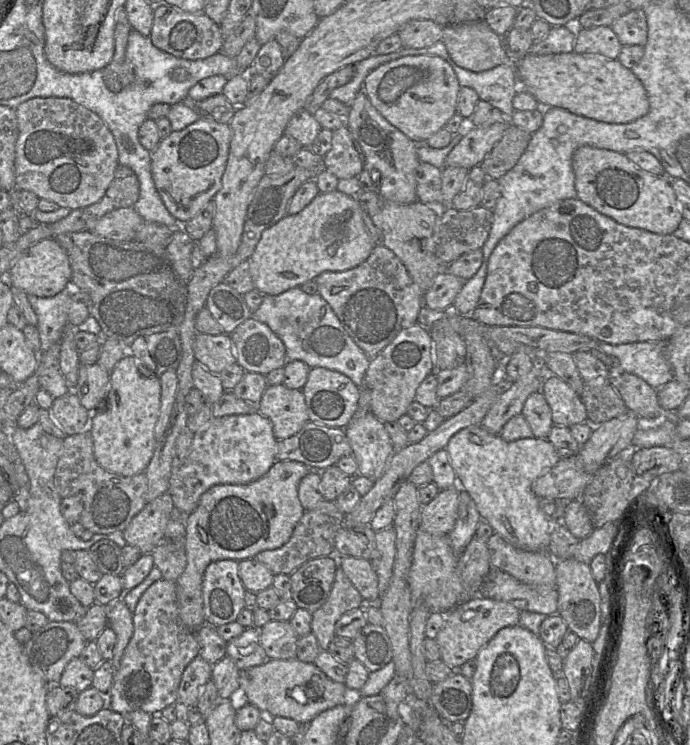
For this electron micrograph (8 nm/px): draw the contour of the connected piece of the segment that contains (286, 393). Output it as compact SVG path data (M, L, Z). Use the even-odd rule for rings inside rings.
M283 383L268 385L257 403L257 411L270 420L277 440L283 440L295 435L309 421L303 392L301 390L289 389Z

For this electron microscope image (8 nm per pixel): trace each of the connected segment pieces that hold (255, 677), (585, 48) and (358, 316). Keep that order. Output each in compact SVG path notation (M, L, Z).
M293 658L266 660L261 665L240 670L240 697L237 700L254 705L266 717L281 716L308 725L324 710L345 704L352 696L344 683L330 679L314 663Z
M610 26L575 31L574 52L582 55L604 56L617 59L622 45Z
M383 244L376 245L360 265L342 272L323 272L316 278L318 293L329 303L343 328L371 360L402 330L418 322L423 293L409 275L401 260Z

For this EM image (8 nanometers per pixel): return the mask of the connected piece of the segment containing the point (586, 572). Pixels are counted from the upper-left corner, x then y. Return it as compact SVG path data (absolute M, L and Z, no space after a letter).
M574 558L556 561L556 589L558 591L558 613L567 623L568 630L589 643L599 635L601 627L601 598L590 564Z

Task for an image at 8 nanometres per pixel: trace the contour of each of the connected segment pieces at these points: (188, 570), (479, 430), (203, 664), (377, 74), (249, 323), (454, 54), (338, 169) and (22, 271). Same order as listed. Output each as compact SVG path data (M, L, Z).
M276 460L270 470L260 479L245 485L220 484L208 489L200 498L196 509L185 518L185 553L187 565L176 581L176 598L183 624L197 631L205 623L202 584L206 568L219 560L254 558L258 553L275 550L286 544L305 510L298 497L298 485L312 471L305 464L292 460Z
M479 424L464 428L453 435L445 450L456 472L458 487L469 493L481 518L491 525L495 533L518 549L548 551L551 530L554 524L562 522L556 522L542 512L539 506L539 498L532 490L532 484L561 459L550 441L532 437L507 442L500 435L491 434Z
M200 655L196 656L184 669L179 686L178 701L195 706L205 684L212 678L212 665Z
M409 55L372 70L365 78L363 91L390 124L415 143L424 144L457 113L460 88L454 70L443 58Z
M250 317L232 333L236 363L246 372L267 375L288 361L282 340L265 323Z
M485 20L443 26L442 42L452 60L472 72L490 70L507 61L508 52L503 37L497 35Z
M347 125L333 131L332 147L323 157L323 169L339 180L358 177L364 169L361 148Z
M44 239L27 249L11 266L7 281L11 287L38 297L53 297L71 286L71 266L65 250L55 239Z

